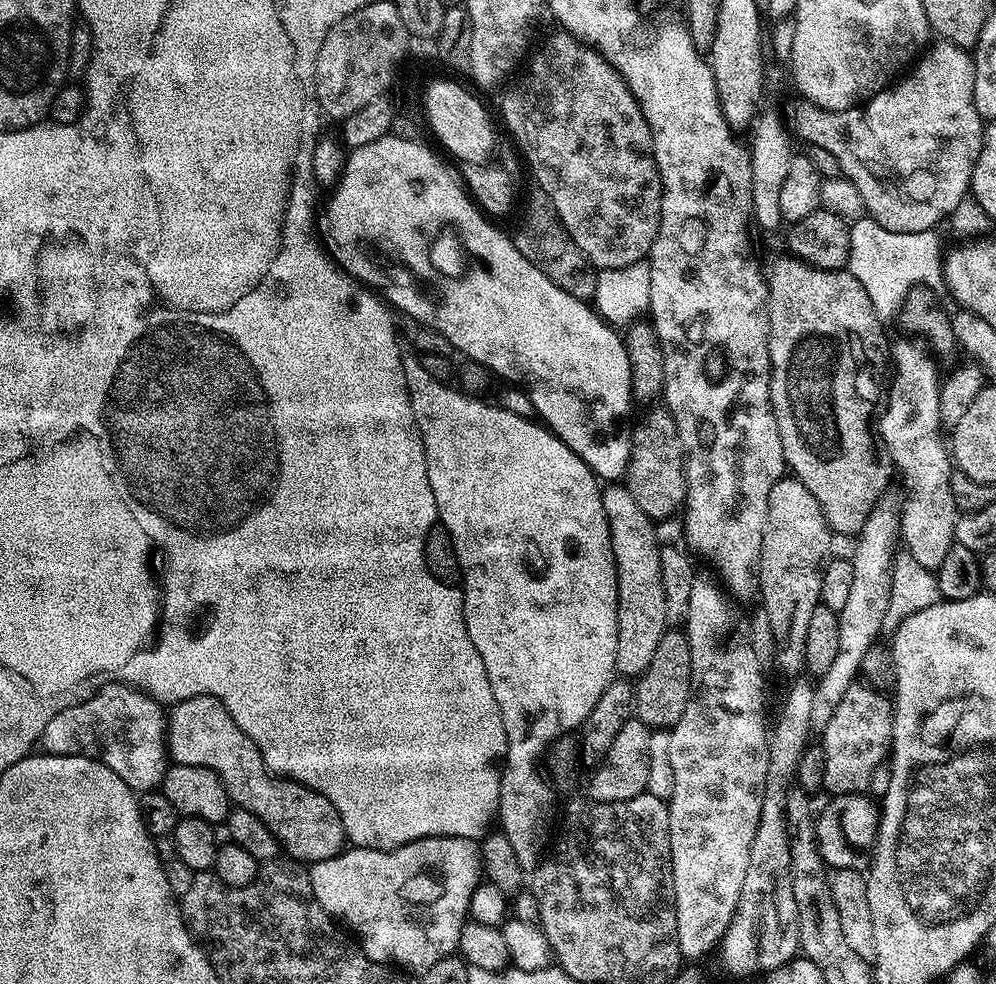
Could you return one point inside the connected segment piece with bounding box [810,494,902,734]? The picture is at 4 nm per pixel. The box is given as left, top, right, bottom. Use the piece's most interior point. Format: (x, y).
(861, 620)

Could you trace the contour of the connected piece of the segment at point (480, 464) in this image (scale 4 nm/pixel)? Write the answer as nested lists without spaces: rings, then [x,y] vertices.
[[[401,351],[400,373],[406,378],[410,411],[416,419],[416,431],[424,443],[424,471],[430,478],[434,512],[439,523],[443,524],[450,534],[460,563],[464,597],[464,629],[470,634],[472,645],[478,649],[482,666],[486,666],[486,678],[490,678],[490,690],[494,690],[494,702],[498,702],[498,710],[502,714],[502,726],[506,730],[508,754],[502,761],[498,828],[509,839],[522,868],[531,870],[542,859],[540,851],[544,847],[545,849],[549,847],[548,831],[552,828],[552,807],[556,804],[556,796],[548,785],[549,777],[542,771],[542,761],[556,739],[575,733],[587,721],[594,710],[594,705],[598,703],[598,698],[602,698],[602,690],[606,690],[606,686],[617,675],[618,578],[614,550],[610,542],[610,526],[606,518],[606,510],[602,506],[604,497],[602,484],[596,473],[586,466],[586,462],[582,462],[582,458],[578,458],[578,454],[574,454],[570,446],[562,443],[552,433],[551,428],[535,419],[519,417],[518,414],[501,407],[499,403],[487,404],[476,396],[455,392],[451,388],[453,386],[451,383],[430,378],[430,374],[426,374],[424,369],[423,359],[415,351]]]

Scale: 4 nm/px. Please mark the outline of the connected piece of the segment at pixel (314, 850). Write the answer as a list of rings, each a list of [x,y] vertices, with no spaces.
[[[193,694],[185,700],[175,701],[166,716],[166,752],[177,764],[186,766],[202,766],[213,768],[226,786],[229,801],[235,807],[250,810],[265,826],[272,831],[277,845],[284,848],[291,859],[311,866],[322,862],[326,858],[339,856],[346,848],[344,834],[344,819],[338,814],[334,804],[326,796],[314,788],[307,788],[299,780],[289,780],[280,774],[273,774],[269,765],[264,762],[264,755],[258,750],[254,740],[240,729],[234,722],[231,711],[225,706],[224,701],[214,694]]]

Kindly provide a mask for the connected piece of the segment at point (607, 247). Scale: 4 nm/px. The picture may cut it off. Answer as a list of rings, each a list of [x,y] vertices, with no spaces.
[[[563,30],[557,31],[557,36],[552,36],[536,53],[531,53],[530,59],[527,61],[528,73],[520,80],[520,85],[513,92],[508,92],[501,102],[500,108],[504,111],[504,124],[512,131],[514,139],[520,143],[520,148],[524,151],[524,156],[528,159],[528,164],[532,167],[532,176],[535,183],[542,190],[546,190],[546,194],[552,199],[556,196],[556,184],[628,184],[628,188],[632,188],[632,192],[636,192],[636,200],[644,200],[644,196],[640,196],[640,192],[644,192],[644,184],[648,184],[648,192],[652,192],[652,196],[648,196],[648,212],[620,212],[620,216],[624,216],[624,232],[620,232],[620,240],[580,240],[578,247],[588,255],[588,261],[592,263],[593,268],[599,270],[602,268],[621,268],[622,266],[630,266],[634,262],[645,259],[648,251],[652,248],[652,243],[656,237],[656,231],[660,225],[660,175],[658,174],[658,166],[656,159],[652,154],[652,135],[650,134],[650,126],[646,122],[646,118],[640,113],[640,104],[632,97],[632,92],[624,84],[624,80],[611,68],[609,64],[600,56],[593,48],[577,40],[575,36],[571,36],[569,32]]]

